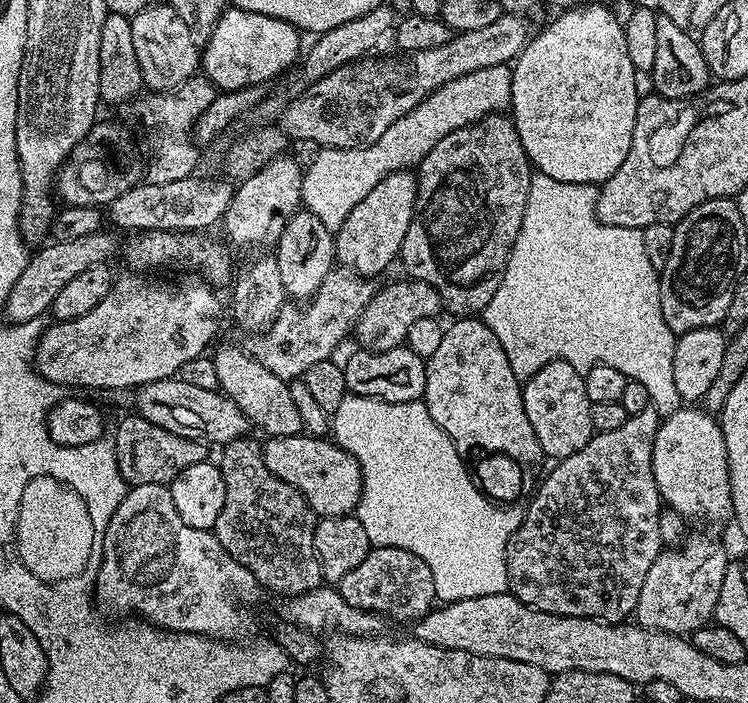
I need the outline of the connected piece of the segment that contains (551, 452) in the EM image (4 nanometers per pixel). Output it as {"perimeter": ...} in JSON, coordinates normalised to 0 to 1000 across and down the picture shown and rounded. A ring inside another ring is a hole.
{"perimeter":[[[742,512],[719,532],[714,532],[698,546],[698,572],[703,583],[703,595],[709,595],[709,606],[714,606],[714,617],[722,630],[722,642],[729,650],[739,649],[739,656],[755,654],[762,646],[778,640],[783,629],[794,617],[789,600],[791,573],[783,566],[783,543],[777,525],[762,521],[755,512]]]}

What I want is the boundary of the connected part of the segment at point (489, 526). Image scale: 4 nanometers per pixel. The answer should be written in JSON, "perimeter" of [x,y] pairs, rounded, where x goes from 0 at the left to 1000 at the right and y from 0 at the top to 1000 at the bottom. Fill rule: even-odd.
{"perimeter":[[[488,563],[460,565],[457,578],[441,592],[443,624],[479,657],[484,669],[484,703],[475,735],[484,743],[489,765],[505,780],[548,782],[580,817],[580,839],[588,856],[644,851],[650,845],[679,842],[676,777],[701,740],[701,723],[670,720],[642,698],[610,632],[575,595],[566,568],[516,572]]]}

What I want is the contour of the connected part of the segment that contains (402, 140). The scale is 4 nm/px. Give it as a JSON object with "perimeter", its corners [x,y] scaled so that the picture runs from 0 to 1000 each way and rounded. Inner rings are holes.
{"perimeter":[[[667,91],[666,94],[650,94],[650,100],[634,100],[618,111],[607,111],[596,117],[586,128],[580,128],[563,148],[556,148],[553,156],[548,156],[532,174],[527,174],[519,185],[500,203],[489,206],[487,211],[428,211],[424,222],[418,225],[406,239],[404,253],[404,276],[401,277],[405,294],[430,321],[440,324],[444,331],[455,326],[457,316],[463,316],[463,304],[511,259],[524,245],[537,245],[560,235],[566,225],[582,205],[596,191],[612,185],[618,179],[628,179],[639,174],[646,165],[668,162],[683,149],[684,145],[684,98],[680,92]]]}

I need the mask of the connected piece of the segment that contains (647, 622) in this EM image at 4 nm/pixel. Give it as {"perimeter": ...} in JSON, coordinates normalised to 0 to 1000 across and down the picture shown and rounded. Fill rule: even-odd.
{"perimeter":[[[921,761],[908,778],[884,785],[864,815],[862,828],[848,872],[849,886],[869,899],[894,899],[897,905],[918,906],[932,899],[956,878],[961,842],[971,834],[968,818],[973,814],[973,791],[963,774],[941,774],[936,762]]]}

